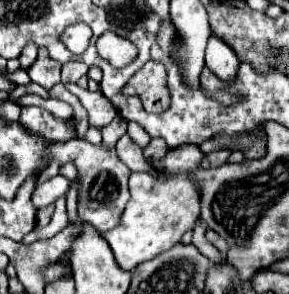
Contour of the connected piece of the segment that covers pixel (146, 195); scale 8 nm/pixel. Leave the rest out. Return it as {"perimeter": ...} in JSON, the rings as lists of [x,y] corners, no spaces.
{"perimeter":[[[180,146],[170,150],[162,160],[164,166],[172,166],[172,176],[166,176],[164,180],[154,180],[142,172],[130,176],[130,202],[124,208],[122,224],[100,234],[110,244],[116,264],[122,270],[132,272],[134,266],[170,250],[180,242],[184,232],[194,228],[196,218],[200,216],[200,196],[196,186],[192,186],[188,172],[198,170],[202,158],[204,154],[196,146]]]}

